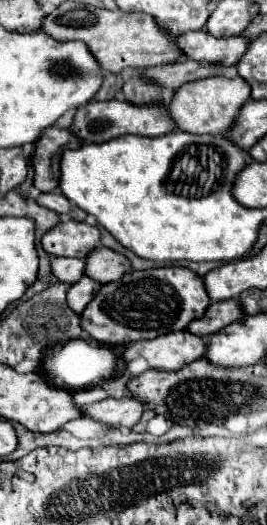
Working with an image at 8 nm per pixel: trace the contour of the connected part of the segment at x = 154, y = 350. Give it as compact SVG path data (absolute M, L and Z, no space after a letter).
M179 331L155 337L151 341L135 341L125 349L123 359L131 361L139 355L145 357L149 367L153 369L177 371L183 365L201 359L203 353L205 353L205 341L201 337L191 335L189 331Z

